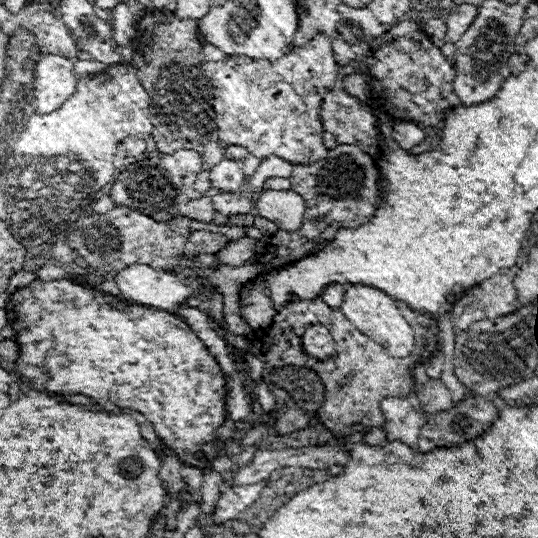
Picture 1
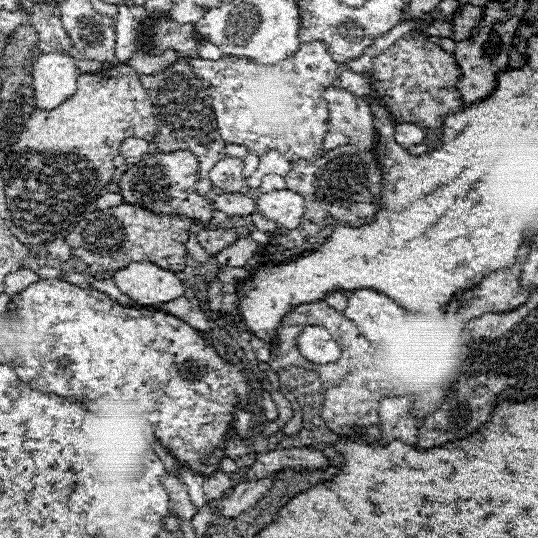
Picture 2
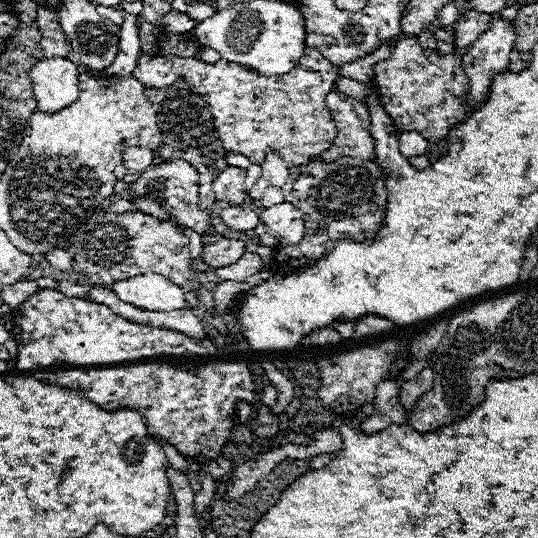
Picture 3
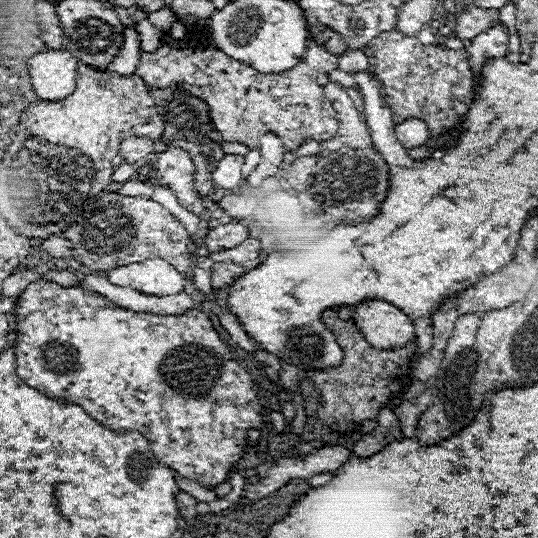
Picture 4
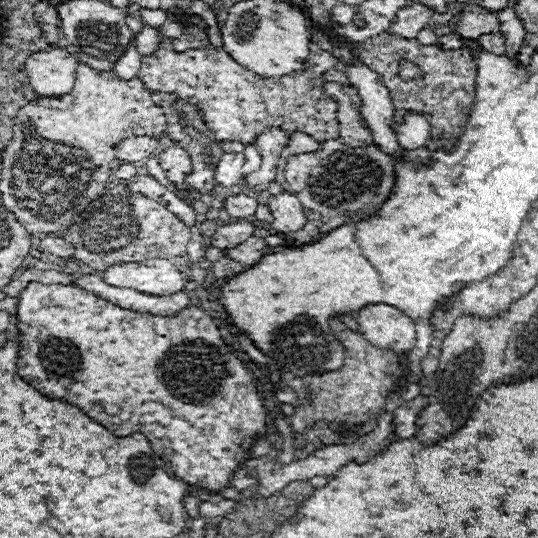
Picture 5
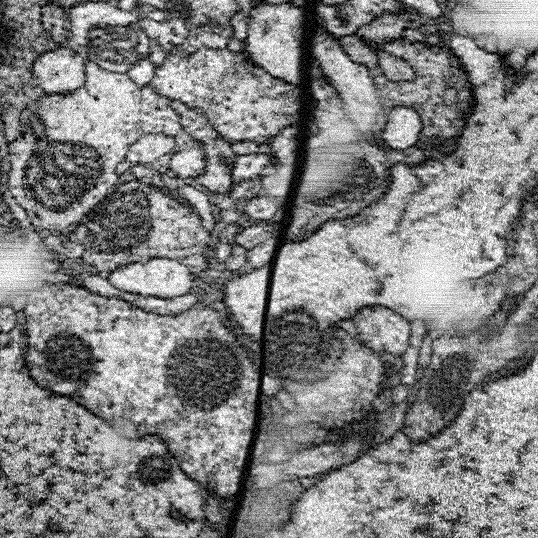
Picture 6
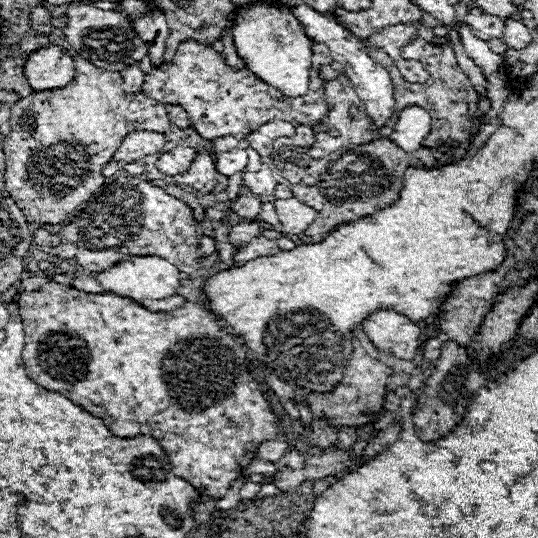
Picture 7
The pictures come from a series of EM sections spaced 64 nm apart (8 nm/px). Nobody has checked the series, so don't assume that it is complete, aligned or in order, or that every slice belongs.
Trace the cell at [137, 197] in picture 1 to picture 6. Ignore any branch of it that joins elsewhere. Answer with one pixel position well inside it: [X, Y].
[191, 163]

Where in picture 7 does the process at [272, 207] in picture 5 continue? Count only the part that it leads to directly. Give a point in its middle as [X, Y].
[294, 217]

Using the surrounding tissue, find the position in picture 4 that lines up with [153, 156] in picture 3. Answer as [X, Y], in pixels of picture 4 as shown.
[151, 146]

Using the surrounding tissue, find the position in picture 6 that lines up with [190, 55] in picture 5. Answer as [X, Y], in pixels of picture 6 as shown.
[204, 57]

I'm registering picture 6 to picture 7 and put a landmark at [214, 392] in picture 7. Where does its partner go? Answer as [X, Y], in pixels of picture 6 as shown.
[224, 393]

